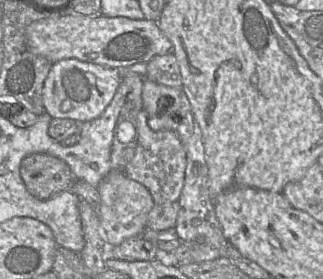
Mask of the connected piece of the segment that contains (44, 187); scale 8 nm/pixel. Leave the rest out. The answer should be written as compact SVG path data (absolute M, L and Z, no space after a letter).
M33 153L23 158L20 174L27 190L41 200L71 189L75 180L63 160L45 153Z

